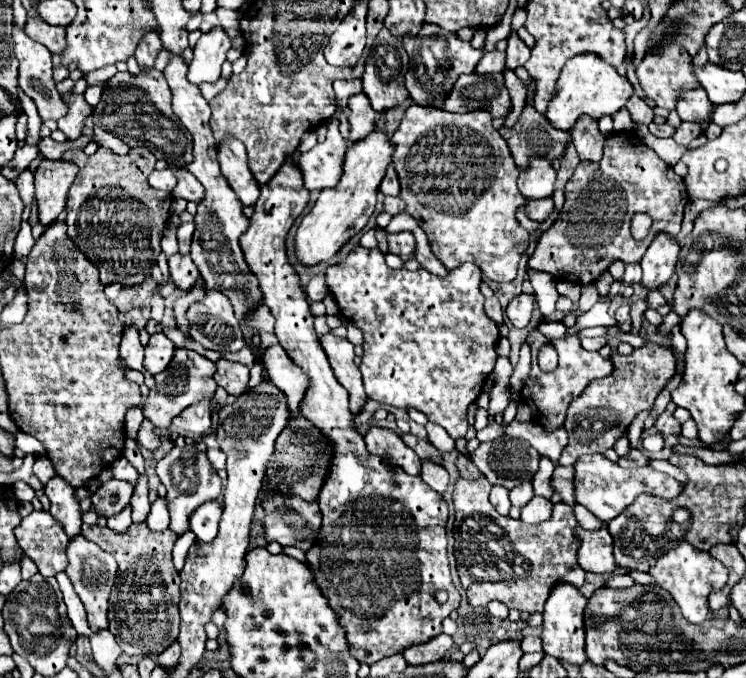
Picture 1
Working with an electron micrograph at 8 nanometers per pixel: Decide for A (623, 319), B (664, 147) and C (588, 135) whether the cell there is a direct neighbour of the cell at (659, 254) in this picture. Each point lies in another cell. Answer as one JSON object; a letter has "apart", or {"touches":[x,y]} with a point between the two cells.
{"A":"apart","B":"apart","C":"apart"}

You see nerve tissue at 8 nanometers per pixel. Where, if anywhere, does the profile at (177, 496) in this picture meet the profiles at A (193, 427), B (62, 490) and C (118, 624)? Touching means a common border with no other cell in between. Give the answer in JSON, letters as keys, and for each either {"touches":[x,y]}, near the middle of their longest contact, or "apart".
{"A":"apart","B":"apart","C":{"touches":[173,532]}}

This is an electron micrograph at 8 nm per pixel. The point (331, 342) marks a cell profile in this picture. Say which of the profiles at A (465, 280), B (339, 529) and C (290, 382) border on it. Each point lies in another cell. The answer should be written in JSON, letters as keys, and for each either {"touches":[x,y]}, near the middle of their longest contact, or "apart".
{"A":{"touches":[362,383]},"B":{"touches":[336,377]},"C":"apart"}

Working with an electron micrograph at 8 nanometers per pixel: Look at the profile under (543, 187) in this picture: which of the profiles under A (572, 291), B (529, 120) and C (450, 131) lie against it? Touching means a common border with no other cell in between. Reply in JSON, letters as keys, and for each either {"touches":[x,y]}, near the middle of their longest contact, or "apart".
{"A":"apart","B":{"touches":[536,156]},"C":{"touches":[519,188]}}

